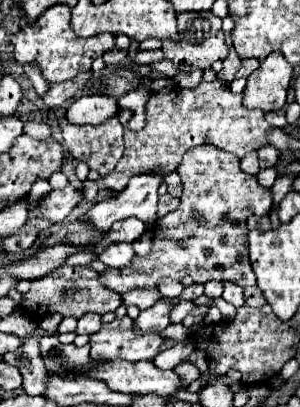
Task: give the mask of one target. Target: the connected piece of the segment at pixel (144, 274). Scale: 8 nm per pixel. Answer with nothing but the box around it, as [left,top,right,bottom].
[99,146,271,294]

